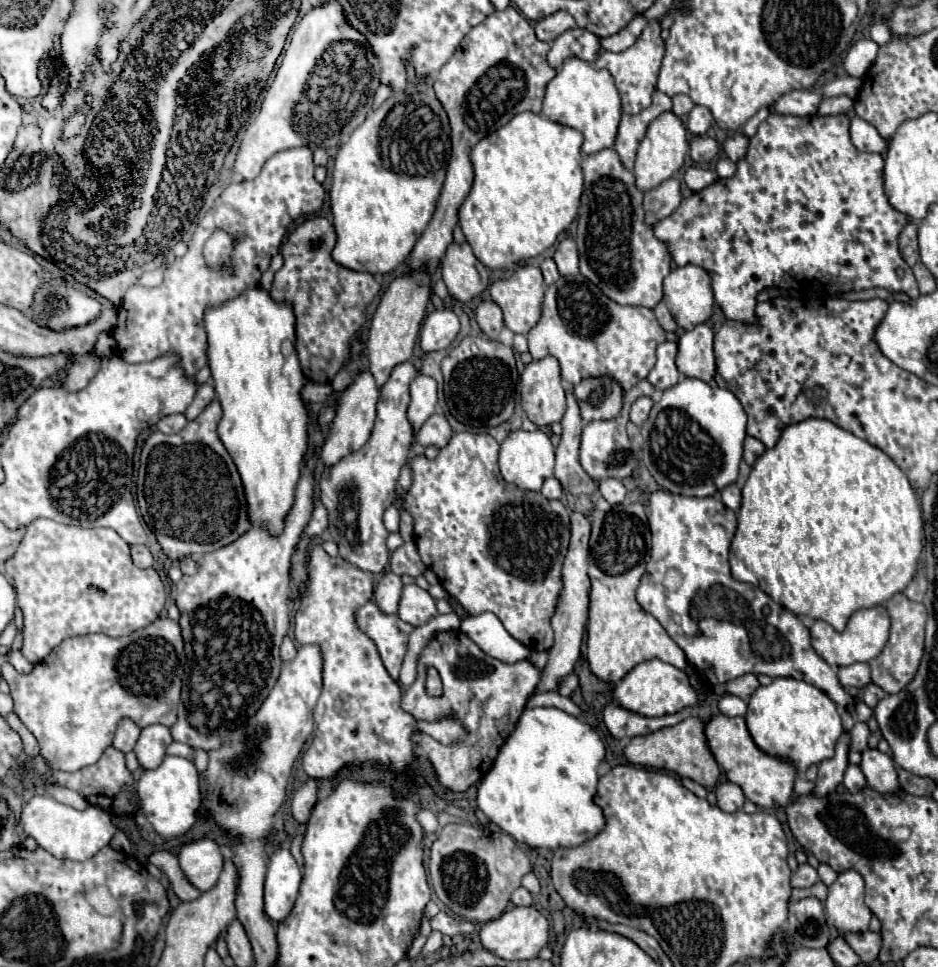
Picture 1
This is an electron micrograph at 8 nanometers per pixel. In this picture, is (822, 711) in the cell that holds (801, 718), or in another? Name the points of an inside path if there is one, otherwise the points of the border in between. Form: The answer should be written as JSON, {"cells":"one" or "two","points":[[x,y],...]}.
{"cells":"one","points":[[821,718]]}

